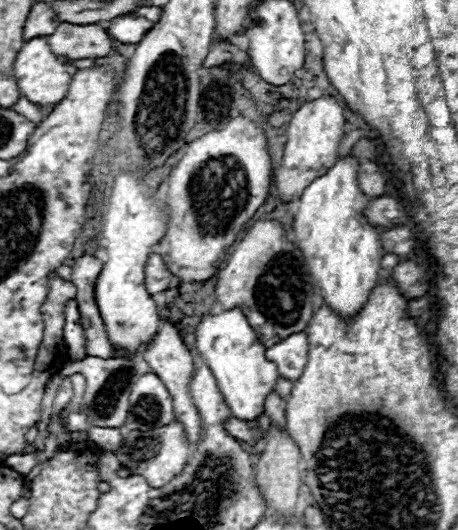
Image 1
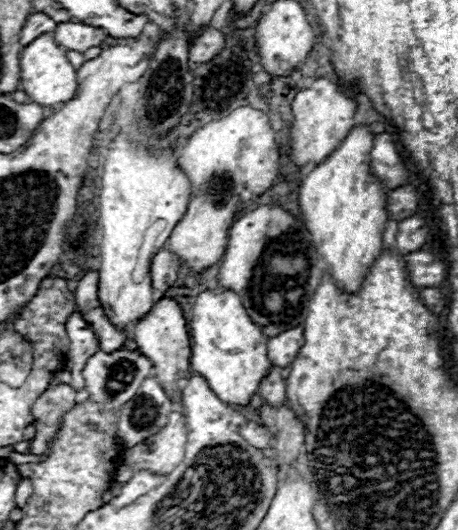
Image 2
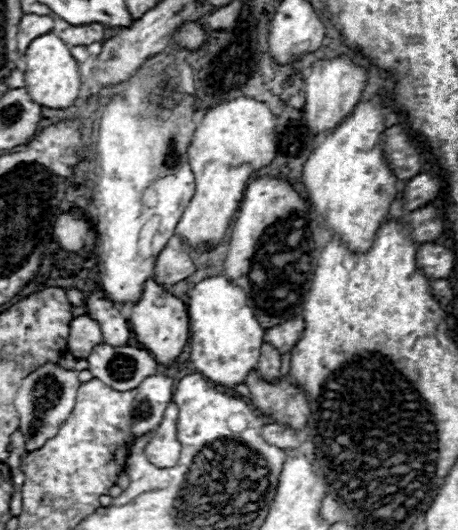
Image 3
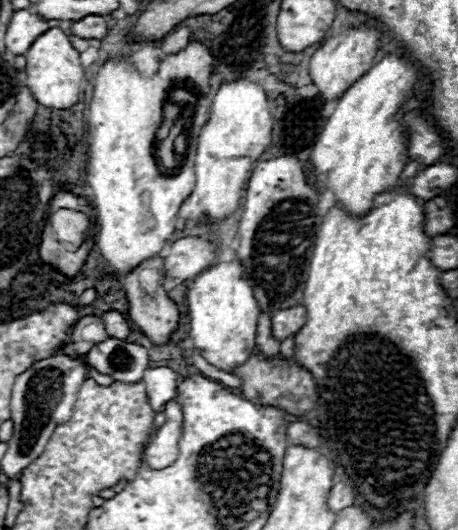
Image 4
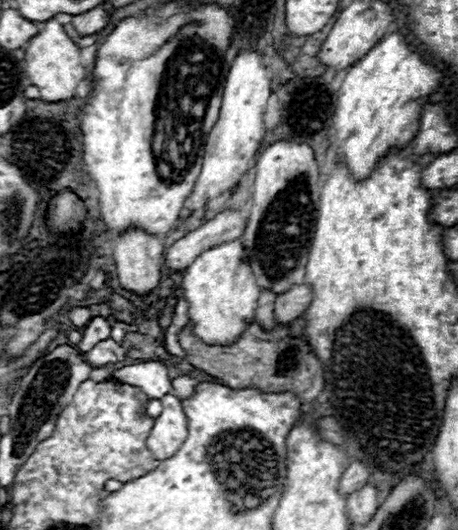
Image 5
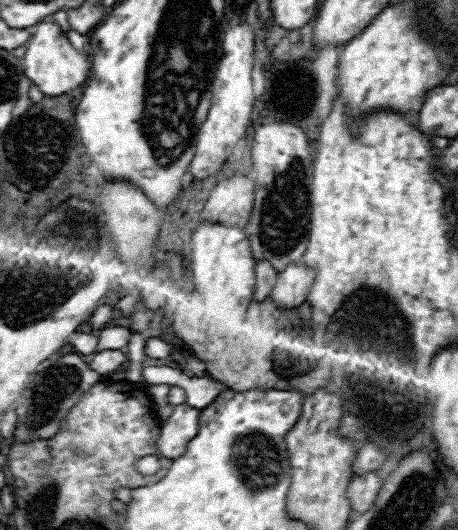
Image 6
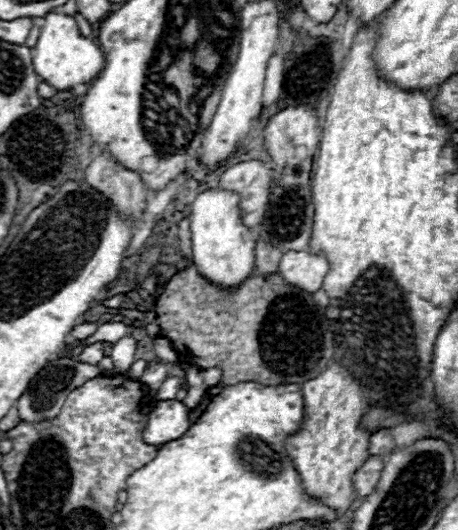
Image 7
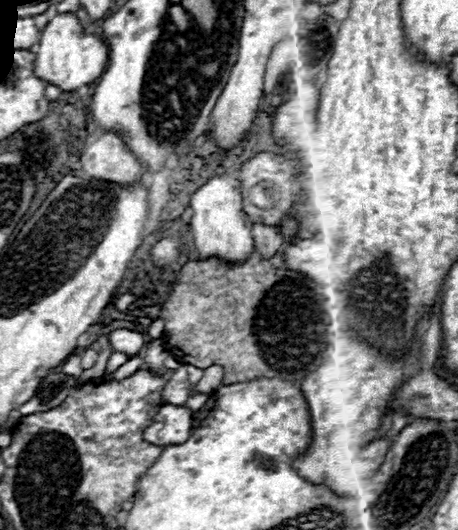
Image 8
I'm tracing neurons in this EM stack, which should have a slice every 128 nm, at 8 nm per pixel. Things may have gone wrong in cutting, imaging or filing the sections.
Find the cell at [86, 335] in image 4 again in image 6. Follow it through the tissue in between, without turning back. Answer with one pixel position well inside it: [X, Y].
[110, 338]

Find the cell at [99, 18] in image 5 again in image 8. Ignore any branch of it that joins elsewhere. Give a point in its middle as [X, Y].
[98, 3]

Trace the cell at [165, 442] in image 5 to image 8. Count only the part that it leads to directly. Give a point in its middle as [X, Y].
[173, 426]

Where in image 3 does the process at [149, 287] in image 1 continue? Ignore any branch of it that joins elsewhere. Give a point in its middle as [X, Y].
[172, 267]

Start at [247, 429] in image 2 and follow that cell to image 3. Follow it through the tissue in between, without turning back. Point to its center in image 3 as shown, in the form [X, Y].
[282, 437]

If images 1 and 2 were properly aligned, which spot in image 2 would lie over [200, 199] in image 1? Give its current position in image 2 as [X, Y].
[200, 199]

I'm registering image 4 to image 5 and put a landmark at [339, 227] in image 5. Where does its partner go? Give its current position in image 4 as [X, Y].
[339, 228]

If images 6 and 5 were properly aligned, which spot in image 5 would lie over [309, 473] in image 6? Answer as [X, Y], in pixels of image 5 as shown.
[311, 474]

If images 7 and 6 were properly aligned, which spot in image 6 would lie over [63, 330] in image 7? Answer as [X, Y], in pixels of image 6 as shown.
[72, 335]

